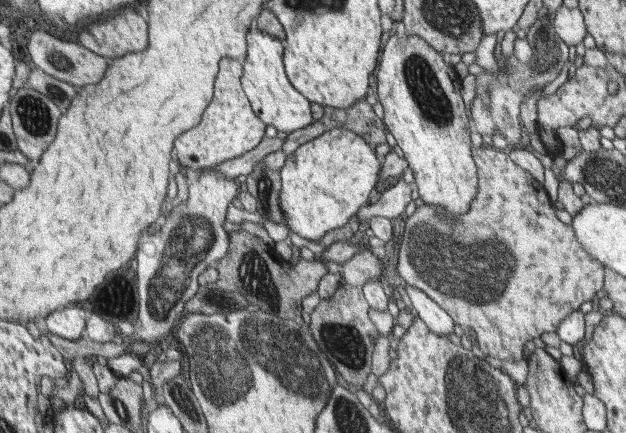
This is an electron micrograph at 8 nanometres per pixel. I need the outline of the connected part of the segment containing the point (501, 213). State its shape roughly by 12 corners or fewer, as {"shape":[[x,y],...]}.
{"shape":[[473,148],[478,191],[389,240],[399,280],[519,362],[603,289],[543,184]]}

